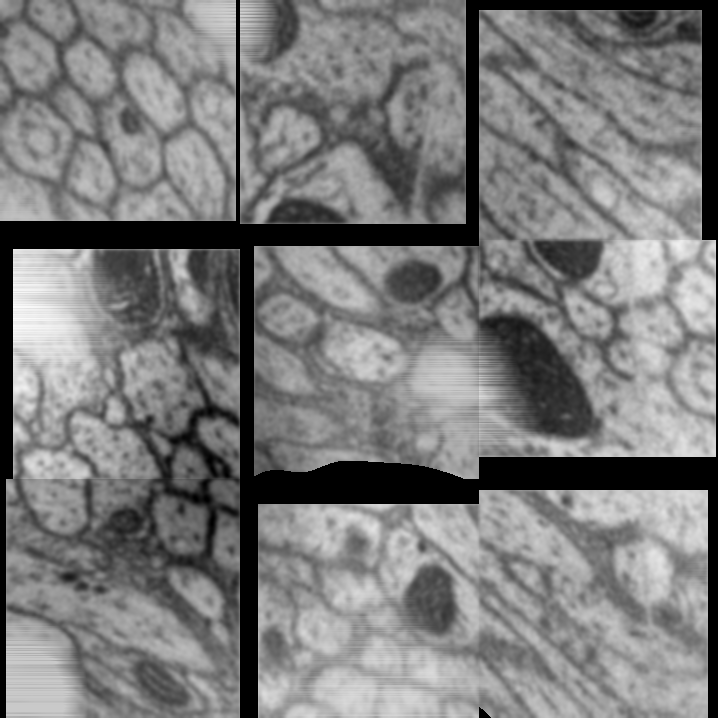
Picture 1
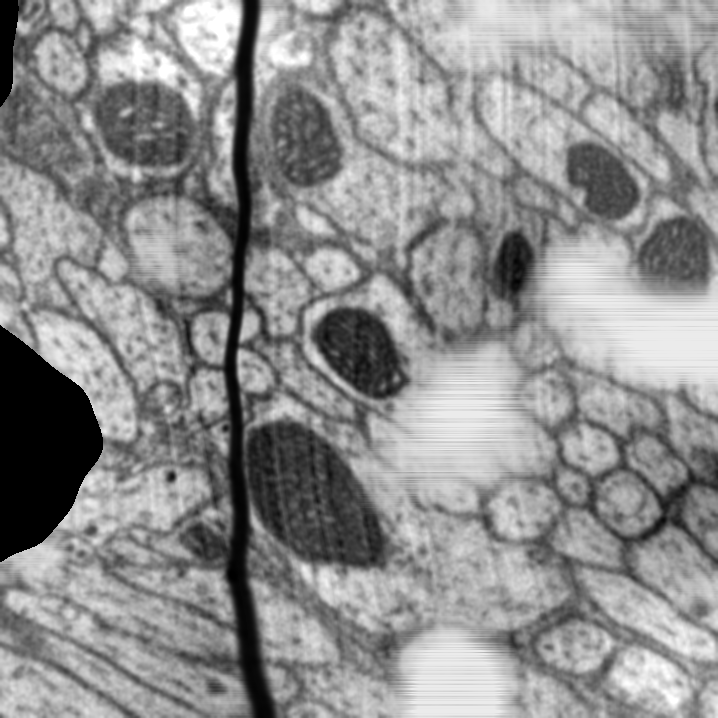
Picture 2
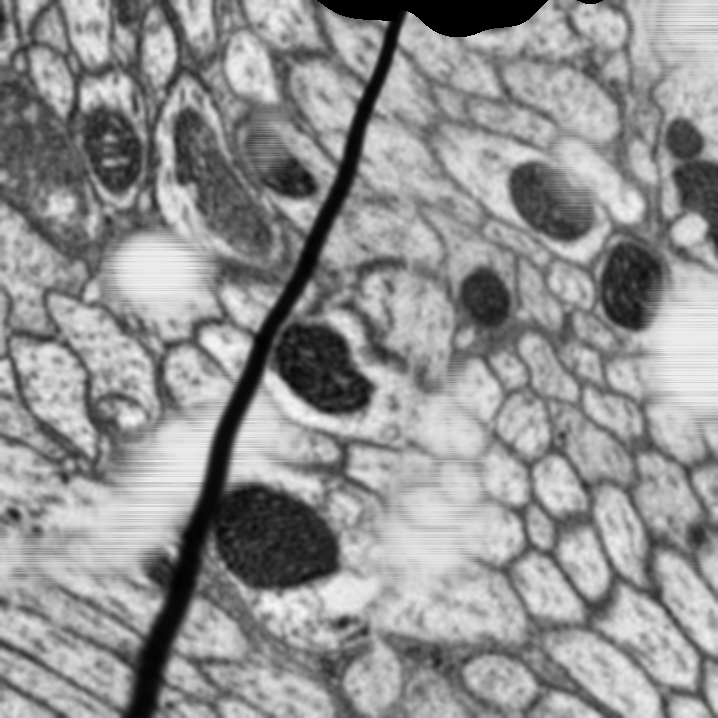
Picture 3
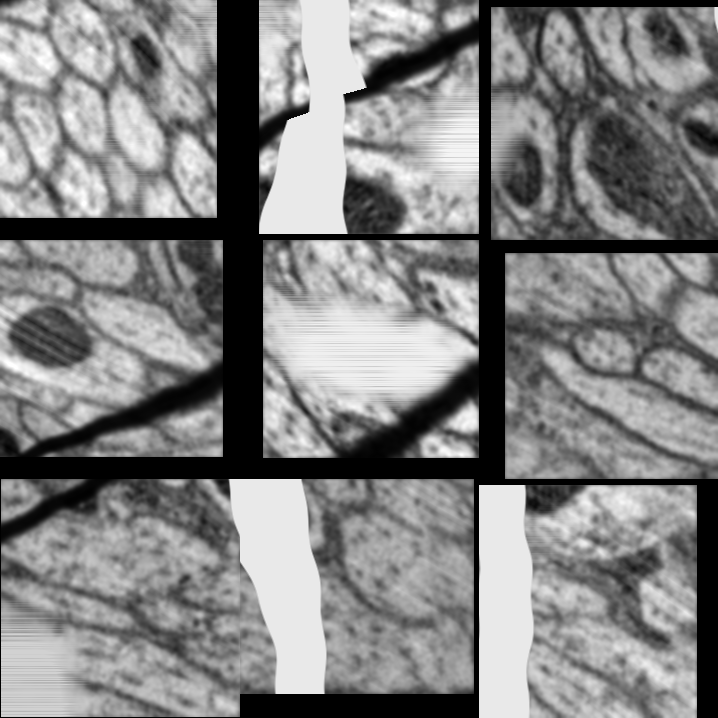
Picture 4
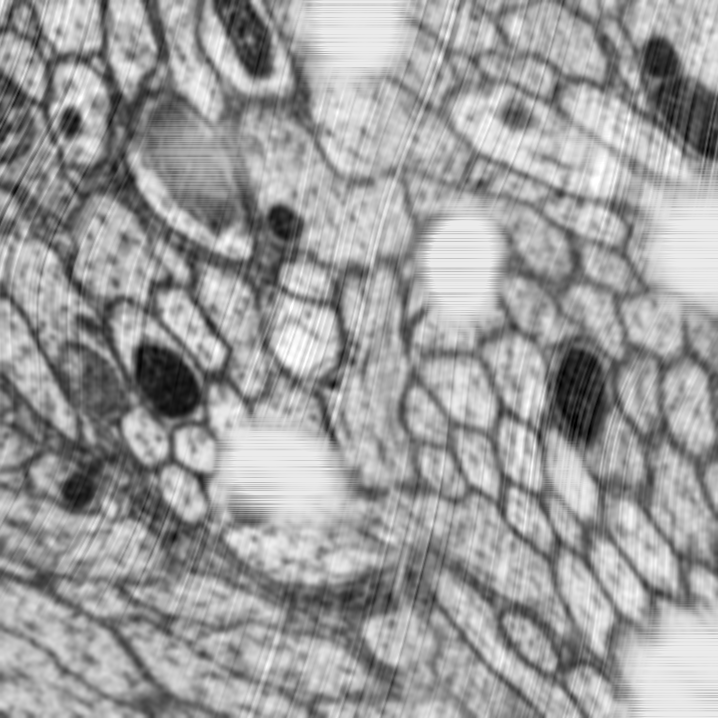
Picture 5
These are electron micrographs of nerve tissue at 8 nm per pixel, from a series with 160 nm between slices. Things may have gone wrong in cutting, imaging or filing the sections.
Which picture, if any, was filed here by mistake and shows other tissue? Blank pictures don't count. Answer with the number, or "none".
none

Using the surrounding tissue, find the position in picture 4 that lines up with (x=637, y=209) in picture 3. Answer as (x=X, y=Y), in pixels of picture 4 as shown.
(x=160, y=325)

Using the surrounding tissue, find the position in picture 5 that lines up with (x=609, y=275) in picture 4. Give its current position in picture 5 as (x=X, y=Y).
(x=531, y=557)

